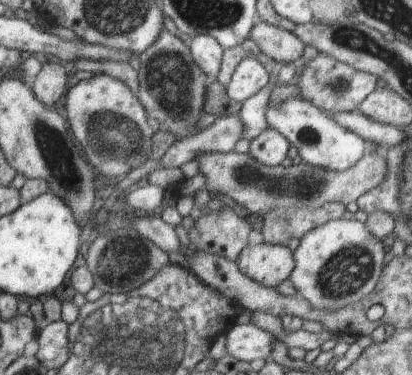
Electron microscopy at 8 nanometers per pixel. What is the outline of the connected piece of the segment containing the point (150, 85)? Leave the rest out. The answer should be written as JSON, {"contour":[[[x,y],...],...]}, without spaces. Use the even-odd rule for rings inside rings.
{"contour":[[[163,27],[158,38],[143,53],[139,54],[139,58],[139,98],[145,111],[149,113],[149,117],[159,121],[161,131],[173,133],[176,141],[198,134],[202,129],[197,126],[197,122],[204,115],[206,100],[206,73],[195,63],[189,46]]]}

